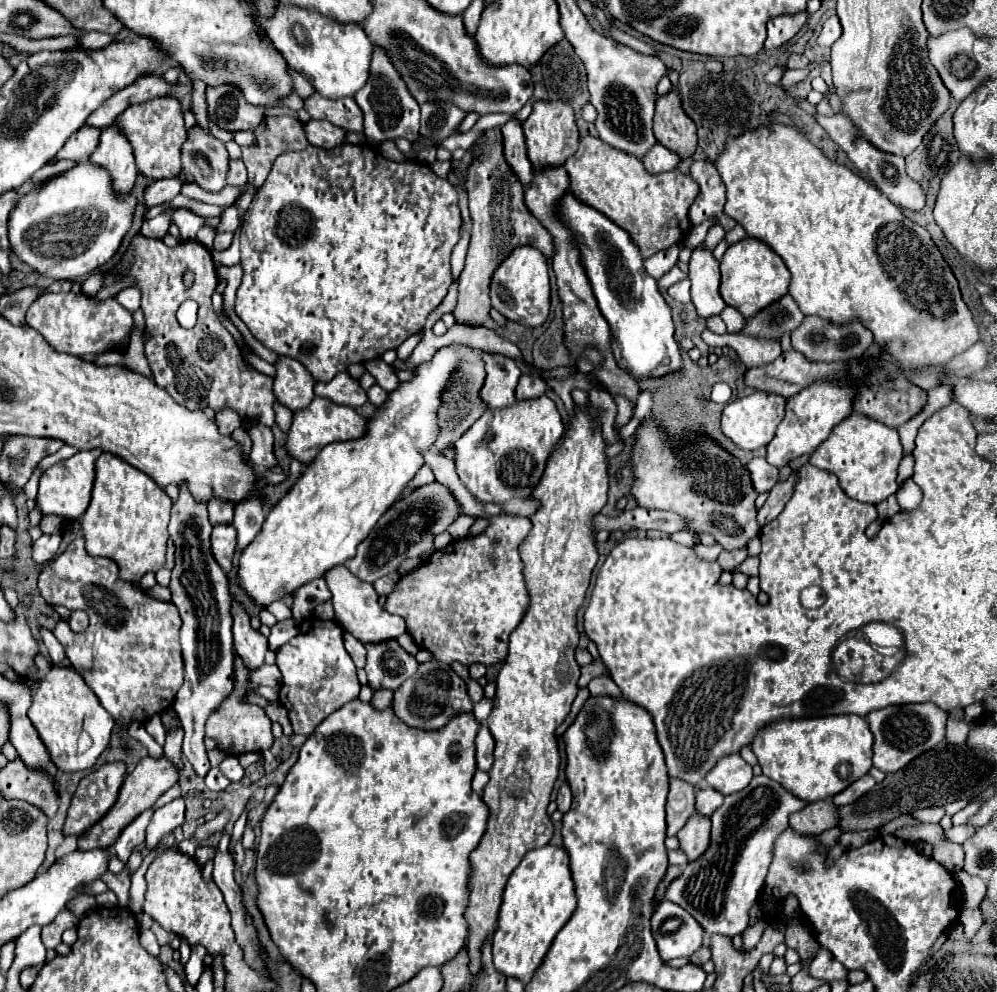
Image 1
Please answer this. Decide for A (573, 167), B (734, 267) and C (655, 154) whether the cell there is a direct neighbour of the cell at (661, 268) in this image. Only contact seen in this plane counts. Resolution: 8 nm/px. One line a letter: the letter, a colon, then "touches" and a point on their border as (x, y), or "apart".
A: touches (663, 250)
B: apart
C: apart

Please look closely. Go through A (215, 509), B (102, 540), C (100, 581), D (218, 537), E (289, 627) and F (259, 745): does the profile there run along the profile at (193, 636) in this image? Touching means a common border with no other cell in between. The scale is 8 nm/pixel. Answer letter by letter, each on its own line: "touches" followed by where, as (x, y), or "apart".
A: touches (208, 514)
B: touches (169, 520)
C: touches (180, 650)
D: touches (213, 554)
E: apart
F: touches (225, 698)

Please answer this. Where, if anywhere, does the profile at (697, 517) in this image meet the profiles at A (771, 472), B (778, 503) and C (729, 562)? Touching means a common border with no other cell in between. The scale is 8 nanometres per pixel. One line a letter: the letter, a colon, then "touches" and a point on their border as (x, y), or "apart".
A: touches (752, 483)
B: touches (759, 509)
C: touches (729, 549)

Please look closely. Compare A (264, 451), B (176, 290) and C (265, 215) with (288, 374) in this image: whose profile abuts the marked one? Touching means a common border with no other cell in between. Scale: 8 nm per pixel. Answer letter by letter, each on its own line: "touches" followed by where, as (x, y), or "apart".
A: apart
B: touches (273, 390)
C: touches (301, 365)

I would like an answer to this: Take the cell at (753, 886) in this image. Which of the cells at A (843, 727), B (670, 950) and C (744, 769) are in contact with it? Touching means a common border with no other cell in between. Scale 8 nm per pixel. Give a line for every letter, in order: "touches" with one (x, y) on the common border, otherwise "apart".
A: touches (784, 788)
B: touches (689, 915)
C: touches (740, 789)

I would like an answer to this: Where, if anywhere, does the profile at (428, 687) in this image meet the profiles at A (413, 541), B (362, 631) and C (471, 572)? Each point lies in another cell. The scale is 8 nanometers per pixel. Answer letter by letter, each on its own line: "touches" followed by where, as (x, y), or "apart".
A: apart
B: apart
C: touches (442, 663)

